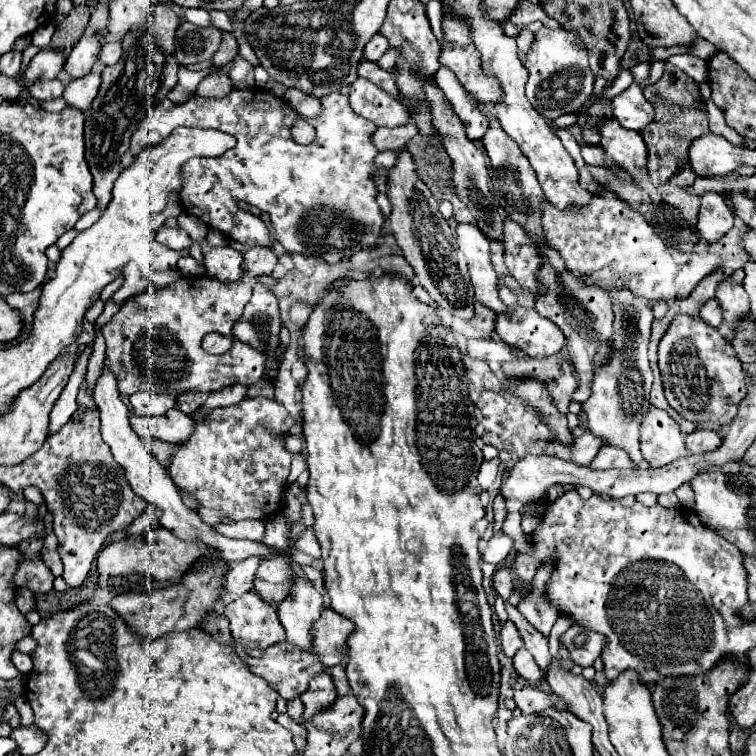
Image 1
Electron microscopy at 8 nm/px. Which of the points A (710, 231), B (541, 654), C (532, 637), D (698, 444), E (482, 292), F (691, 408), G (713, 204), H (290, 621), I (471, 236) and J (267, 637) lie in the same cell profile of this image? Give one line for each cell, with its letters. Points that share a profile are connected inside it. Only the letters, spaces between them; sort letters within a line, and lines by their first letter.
A G
B C
D
E I
F
H
J

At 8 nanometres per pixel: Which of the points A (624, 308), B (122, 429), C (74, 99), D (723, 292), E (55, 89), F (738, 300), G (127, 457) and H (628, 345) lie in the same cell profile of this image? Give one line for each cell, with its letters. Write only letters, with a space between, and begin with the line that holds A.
A H
B G
C
D F
E

